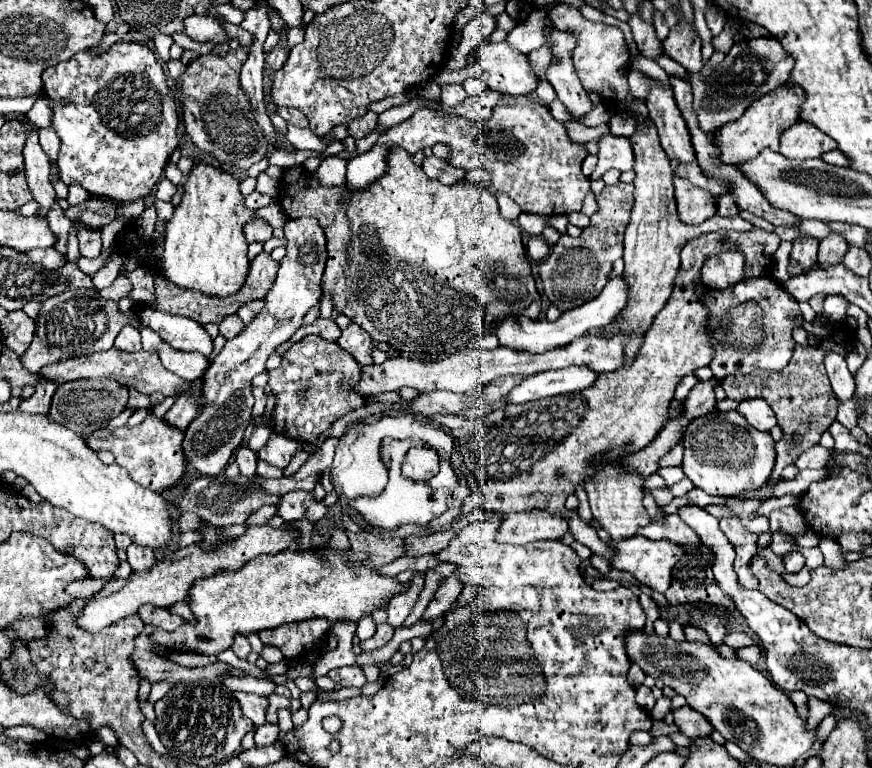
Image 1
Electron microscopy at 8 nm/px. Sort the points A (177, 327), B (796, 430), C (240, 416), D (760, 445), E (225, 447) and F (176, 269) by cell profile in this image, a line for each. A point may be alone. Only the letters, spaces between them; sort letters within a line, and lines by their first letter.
A
B
C E
D
F

